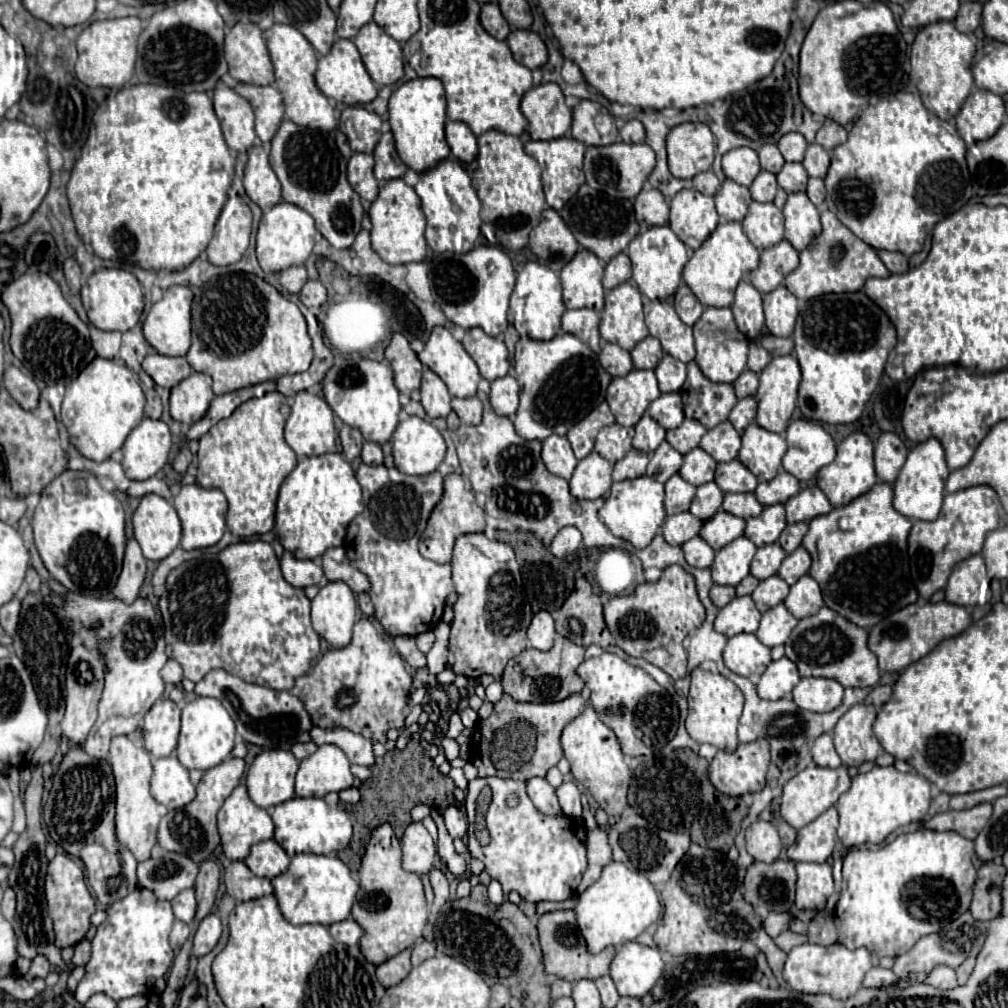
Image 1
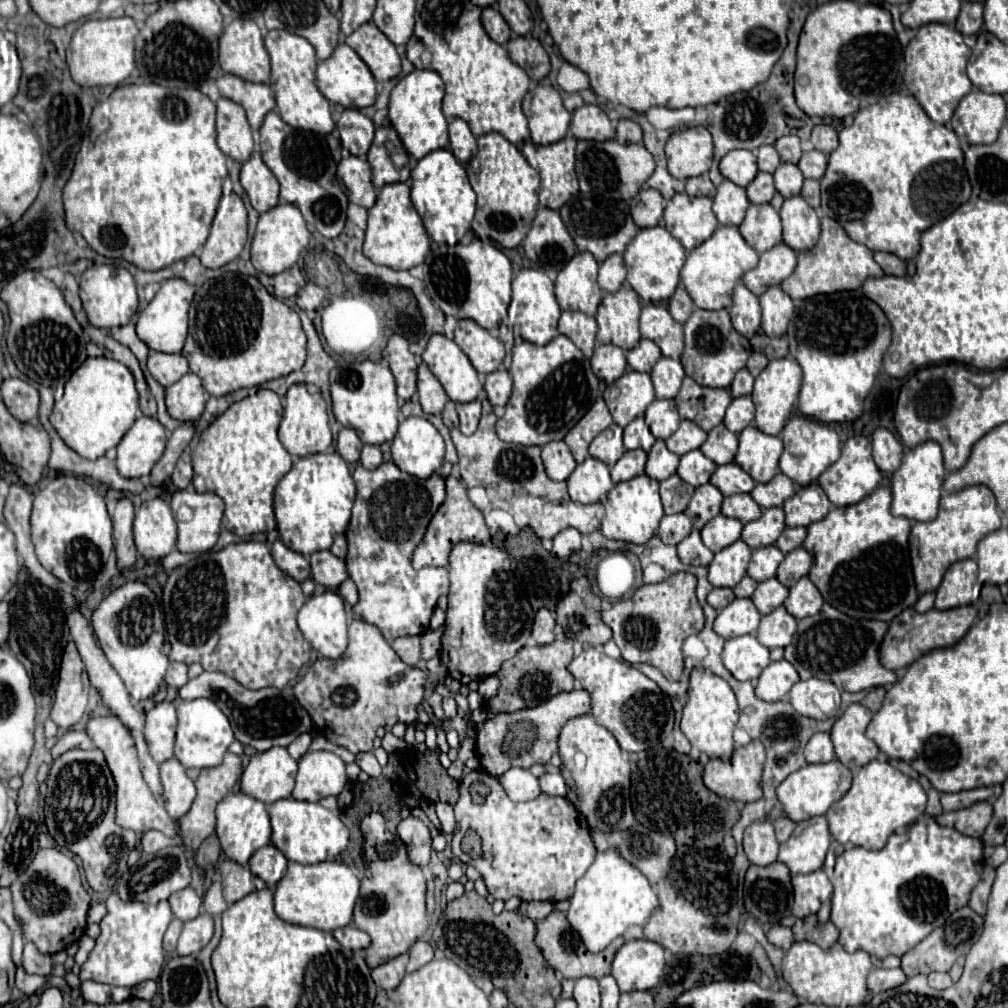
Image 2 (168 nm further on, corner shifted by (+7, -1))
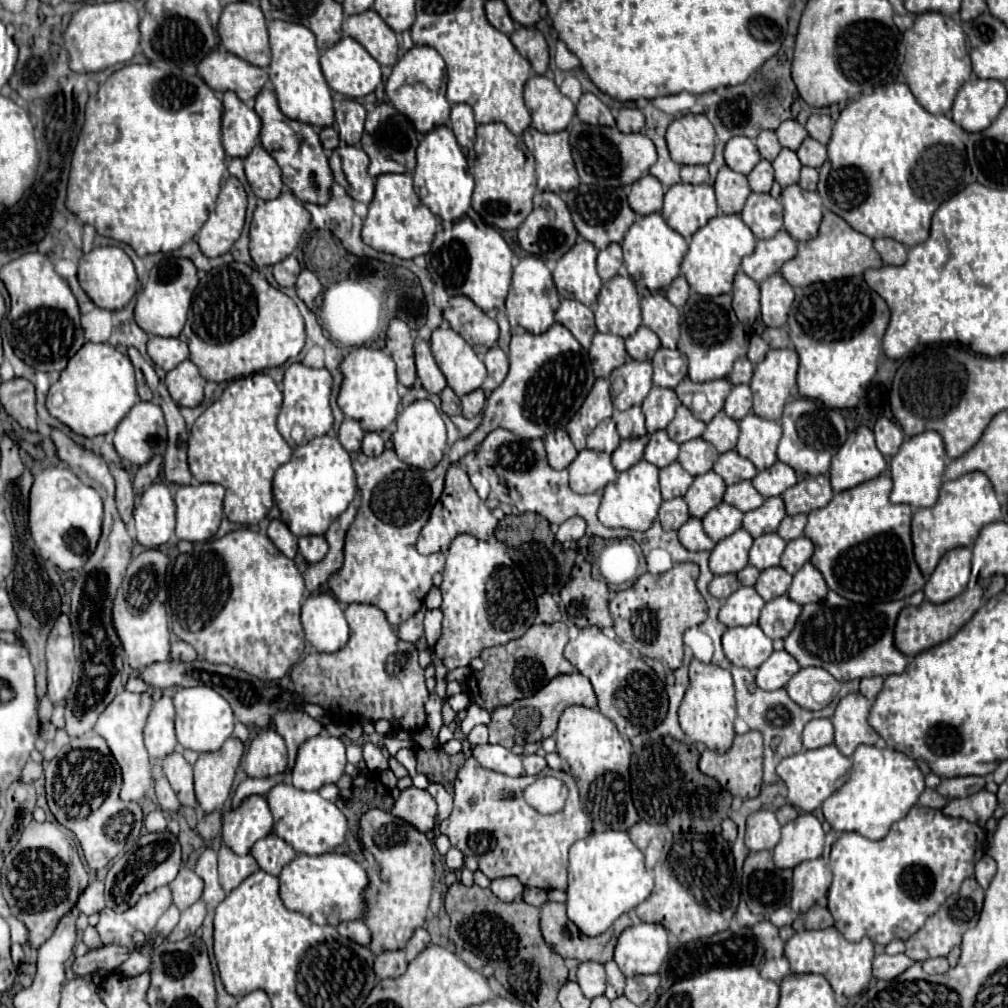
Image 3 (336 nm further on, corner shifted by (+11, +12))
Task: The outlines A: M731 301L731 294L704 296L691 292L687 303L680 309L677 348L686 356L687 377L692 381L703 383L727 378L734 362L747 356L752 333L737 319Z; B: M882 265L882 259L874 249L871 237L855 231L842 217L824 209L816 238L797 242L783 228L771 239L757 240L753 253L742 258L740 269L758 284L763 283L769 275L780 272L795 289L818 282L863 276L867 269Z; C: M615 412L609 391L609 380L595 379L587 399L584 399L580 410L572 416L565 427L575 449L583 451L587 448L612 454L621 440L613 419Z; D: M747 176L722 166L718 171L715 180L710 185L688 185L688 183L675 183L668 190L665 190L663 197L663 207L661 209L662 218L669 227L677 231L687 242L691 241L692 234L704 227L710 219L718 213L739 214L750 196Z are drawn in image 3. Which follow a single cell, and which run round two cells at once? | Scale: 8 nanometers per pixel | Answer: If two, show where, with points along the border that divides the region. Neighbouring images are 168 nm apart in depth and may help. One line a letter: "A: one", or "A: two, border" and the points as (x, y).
A: one
B: two, border (797, 242), (795, 254), (779, 271)
C: two, border (612, 417), (604, 418), (587, 435), (587, 447)
D: two, border (712, 183), (714, 198), (718, 212)

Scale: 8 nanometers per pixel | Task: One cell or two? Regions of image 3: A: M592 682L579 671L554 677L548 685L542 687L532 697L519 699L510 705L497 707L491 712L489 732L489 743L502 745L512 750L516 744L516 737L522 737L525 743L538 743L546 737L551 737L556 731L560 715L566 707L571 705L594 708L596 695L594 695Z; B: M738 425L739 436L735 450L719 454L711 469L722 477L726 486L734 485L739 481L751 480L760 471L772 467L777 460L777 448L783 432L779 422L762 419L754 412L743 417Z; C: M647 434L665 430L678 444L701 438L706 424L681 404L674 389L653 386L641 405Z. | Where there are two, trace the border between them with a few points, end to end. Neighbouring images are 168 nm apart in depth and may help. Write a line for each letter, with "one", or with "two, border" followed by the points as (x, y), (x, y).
A: one
B: two, border (735, 449), (741, 456), (745, 456), (758, 472)
C: two, border (680, 403), (673, 416), (665, 429)

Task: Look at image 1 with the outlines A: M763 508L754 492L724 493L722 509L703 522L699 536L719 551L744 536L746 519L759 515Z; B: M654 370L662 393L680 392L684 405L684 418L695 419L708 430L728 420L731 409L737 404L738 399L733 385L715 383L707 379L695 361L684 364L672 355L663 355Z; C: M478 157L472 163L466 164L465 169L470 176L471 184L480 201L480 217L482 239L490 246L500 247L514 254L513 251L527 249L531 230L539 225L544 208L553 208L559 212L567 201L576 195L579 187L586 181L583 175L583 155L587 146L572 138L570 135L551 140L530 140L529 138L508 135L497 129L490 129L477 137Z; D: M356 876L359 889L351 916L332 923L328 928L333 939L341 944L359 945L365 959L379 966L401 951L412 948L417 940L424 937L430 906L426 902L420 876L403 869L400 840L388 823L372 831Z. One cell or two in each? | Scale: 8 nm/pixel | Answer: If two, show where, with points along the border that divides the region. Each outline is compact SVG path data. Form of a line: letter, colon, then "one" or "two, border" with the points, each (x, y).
A: two, border (722, 508), (741, 516), (745, 520)
B: two, border (686, 364), (686, 376), (679, 389), (680, 391)
C: two, border (525, 139), (523, 149), (535, 160), (541, 171), (542, 189), (547, 206)
D: two, border (351, 915), (362, 929), (359, 944)

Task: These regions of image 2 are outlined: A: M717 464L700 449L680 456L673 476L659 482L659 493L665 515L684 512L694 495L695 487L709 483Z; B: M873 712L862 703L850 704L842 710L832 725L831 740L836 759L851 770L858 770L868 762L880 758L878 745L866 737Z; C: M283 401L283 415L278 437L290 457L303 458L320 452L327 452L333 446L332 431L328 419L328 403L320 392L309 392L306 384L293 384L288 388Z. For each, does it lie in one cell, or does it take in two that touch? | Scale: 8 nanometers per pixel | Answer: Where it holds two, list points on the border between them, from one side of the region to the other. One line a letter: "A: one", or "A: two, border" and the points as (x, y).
A: two, border (675, 473), (685, 481), (695, 486)
B: one
C: one

